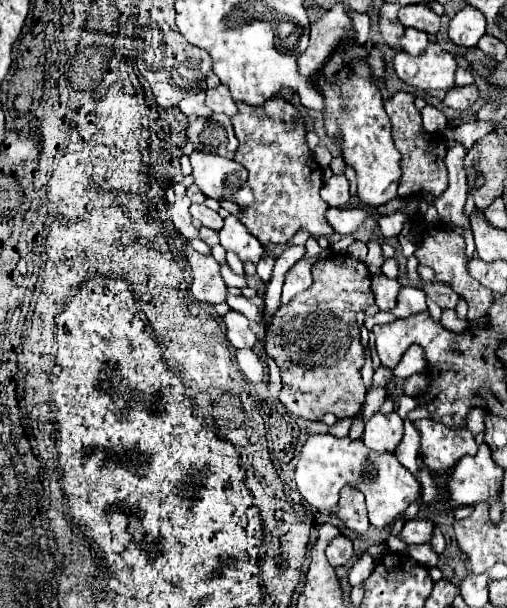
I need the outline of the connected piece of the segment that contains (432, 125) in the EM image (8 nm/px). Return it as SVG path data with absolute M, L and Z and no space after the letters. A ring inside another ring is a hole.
M424 106L422 110L422 126L426 132L444 132L446 130L446 116L434 108L434 106Z

